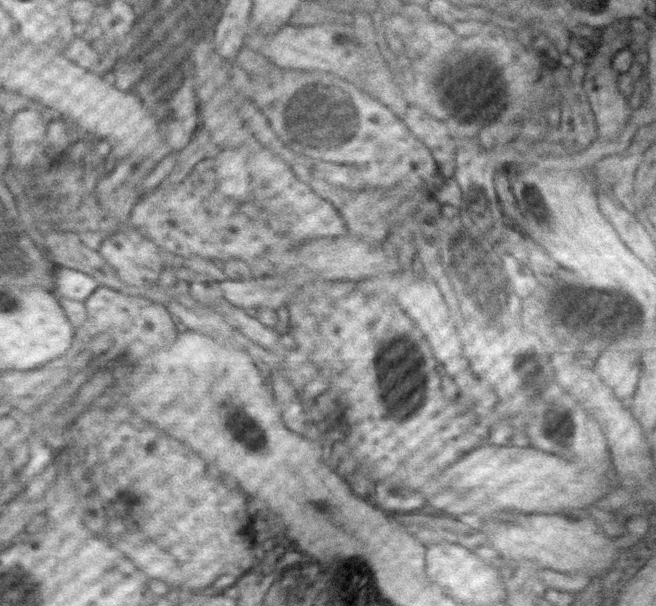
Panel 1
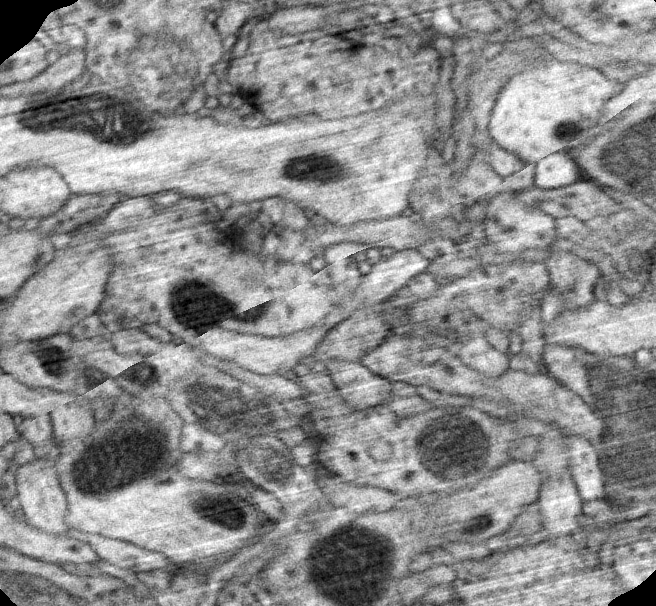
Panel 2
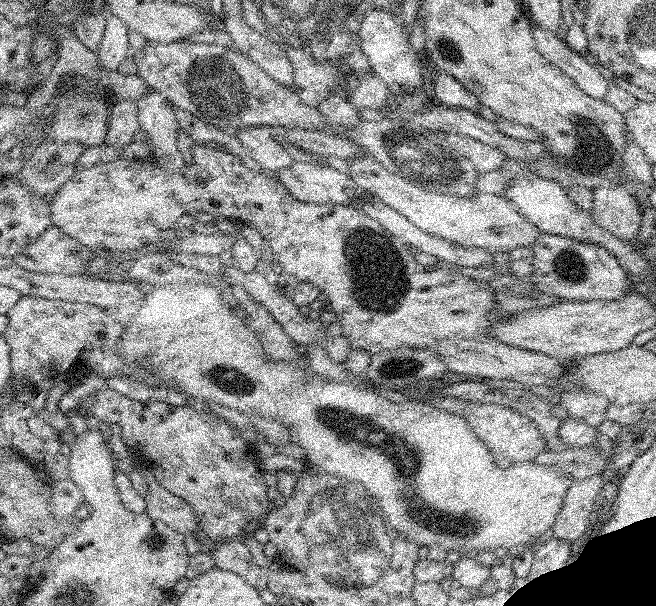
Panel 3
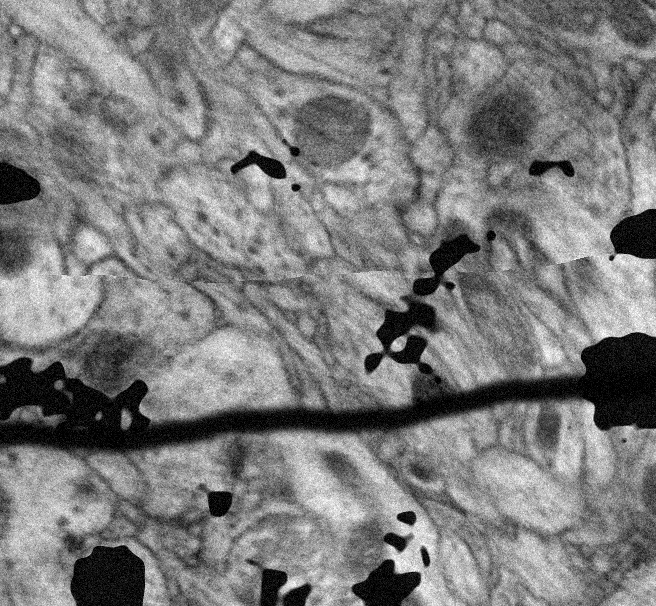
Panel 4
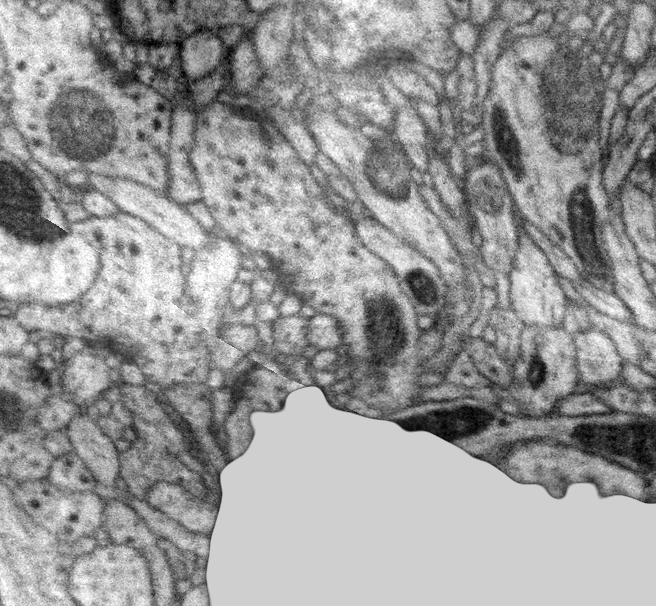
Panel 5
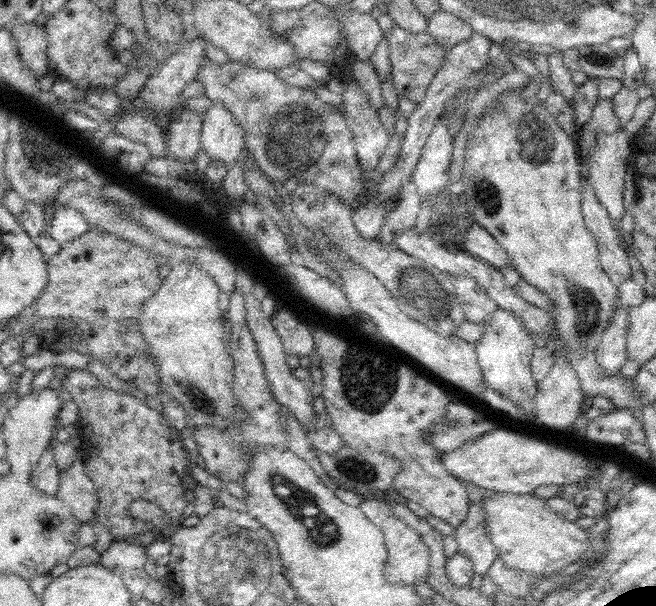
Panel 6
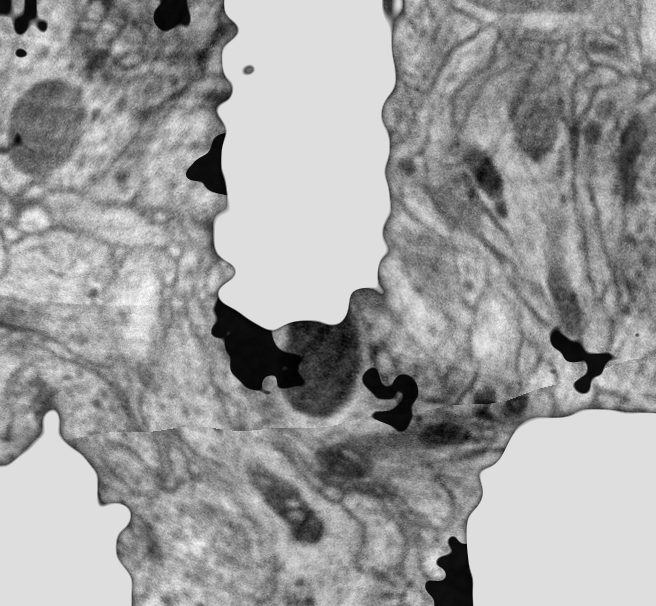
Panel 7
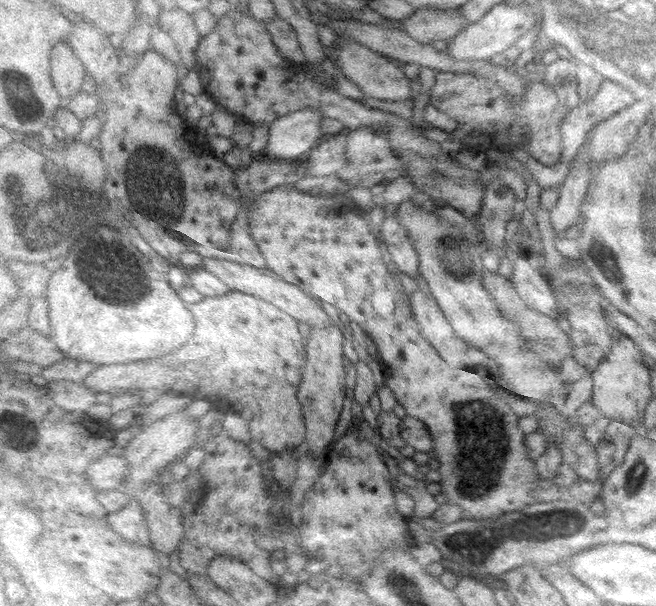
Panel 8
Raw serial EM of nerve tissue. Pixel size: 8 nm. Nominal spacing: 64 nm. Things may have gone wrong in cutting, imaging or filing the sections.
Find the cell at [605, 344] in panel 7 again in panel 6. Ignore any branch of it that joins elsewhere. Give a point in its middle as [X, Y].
[612, 355]

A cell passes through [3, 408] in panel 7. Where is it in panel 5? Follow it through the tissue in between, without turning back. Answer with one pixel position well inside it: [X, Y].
[72, 473]

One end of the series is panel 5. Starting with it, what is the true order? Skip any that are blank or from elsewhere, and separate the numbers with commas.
5, 8, 7, 6, 3, 4, 1, 2

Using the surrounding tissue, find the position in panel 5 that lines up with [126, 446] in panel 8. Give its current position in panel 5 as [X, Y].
[54, 390]

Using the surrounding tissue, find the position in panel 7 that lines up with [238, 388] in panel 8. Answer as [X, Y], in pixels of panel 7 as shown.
[46, 321]

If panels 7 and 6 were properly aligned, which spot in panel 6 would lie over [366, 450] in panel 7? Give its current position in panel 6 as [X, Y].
[377, 453]

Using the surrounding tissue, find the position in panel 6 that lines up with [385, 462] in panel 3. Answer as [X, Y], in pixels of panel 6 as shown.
[302, 530]

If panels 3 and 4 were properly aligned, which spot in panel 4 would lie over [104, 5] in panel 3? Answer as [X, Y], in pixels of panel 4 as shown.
[222, 4]

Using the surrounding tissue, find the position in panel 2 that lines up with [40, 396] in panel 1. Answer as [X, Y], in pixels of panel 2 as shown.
[481, 66]

